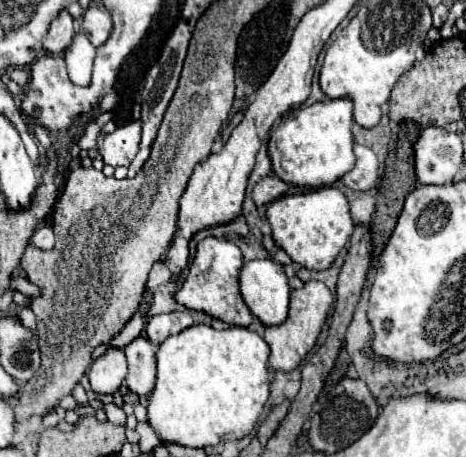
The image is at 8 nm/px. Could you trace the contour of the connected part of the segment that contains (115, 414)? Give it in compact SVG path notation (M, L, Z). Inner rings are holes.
M104 402L104 412L106 412L110 422L114 422L114 424L126 424L124 410L120 406L116 406L114 402Z

